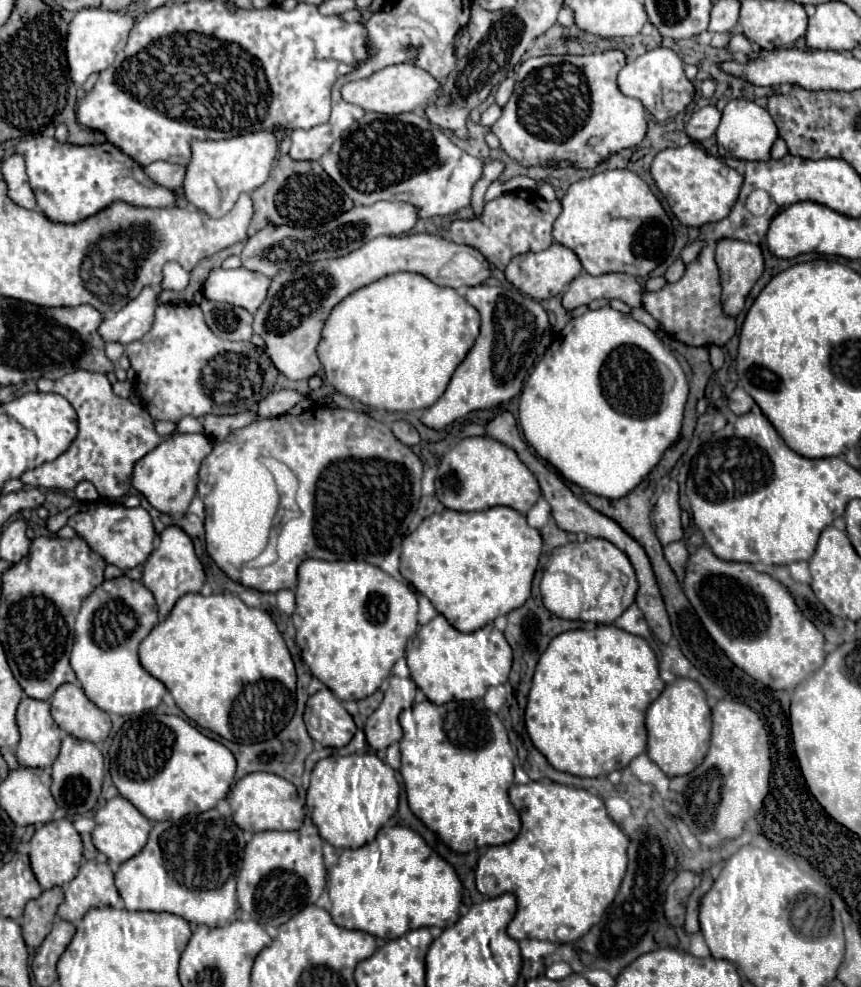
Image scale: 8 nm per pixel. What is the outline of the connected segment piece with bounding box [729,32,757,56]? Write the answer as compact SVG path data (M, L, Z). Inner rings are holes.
M733 32L733 34L731 34L729 50L733 50L735 54L741 54L741 56L745 56L745 54L757 54L757 52L753 52L749 40L747 40L745 36L741 36L739 32Z

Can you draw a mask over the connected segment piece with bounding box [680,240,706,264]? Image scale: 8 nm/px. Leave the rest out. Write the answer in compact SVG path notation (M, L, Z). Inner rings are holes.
M696 240L691 244L685 246L685 250L683 250L683 254L680 255L681 260L683 260L684 264L691 264L693 260L697 259L699 252L706 246L706 243L701 240Z

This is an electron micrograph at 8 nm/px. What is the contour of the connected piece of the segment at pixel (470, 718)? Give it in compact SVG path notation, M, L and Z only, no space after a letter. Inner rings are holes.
M429 700L413 704L401 712L399 722L403 737L401 751L401 776L407 790L411 812L437 834L437 838L457 854L471 852L481 846L499 846L515 840L521 828L521 820L513 804L509 802L509 788L514 779L516 753L501 720L487 712L483 700L471 702L447 702L443 706Z

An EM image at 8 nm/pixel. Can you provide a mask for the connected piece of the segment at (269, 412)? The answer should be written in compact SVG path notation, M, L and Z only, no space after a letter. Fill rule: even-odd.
M281 390L281 392L271 392L269 398L265 398L265 402L261 402L261 406L257 406L257 412L261 418L273 418L273 416L281 416L287 410L291 410L297 402L305 400L303 394L295 392L295 390Z

